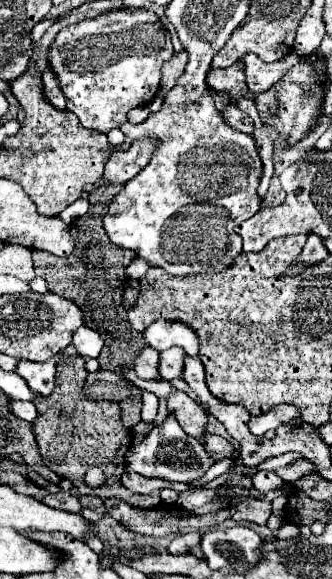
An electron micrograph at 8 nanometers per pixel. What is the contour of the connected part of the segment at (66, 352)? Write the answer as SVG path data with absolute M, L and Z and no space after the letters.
M69 345L61 353L53 355L49 361L43 361L43 363L19 361L17 373L27 381L29 389L35 395L47 397L47 395L53 393L53 387L55 387L55 371L57 371L59 359L63 359L63 357L79 357L79 351L73 345Z

